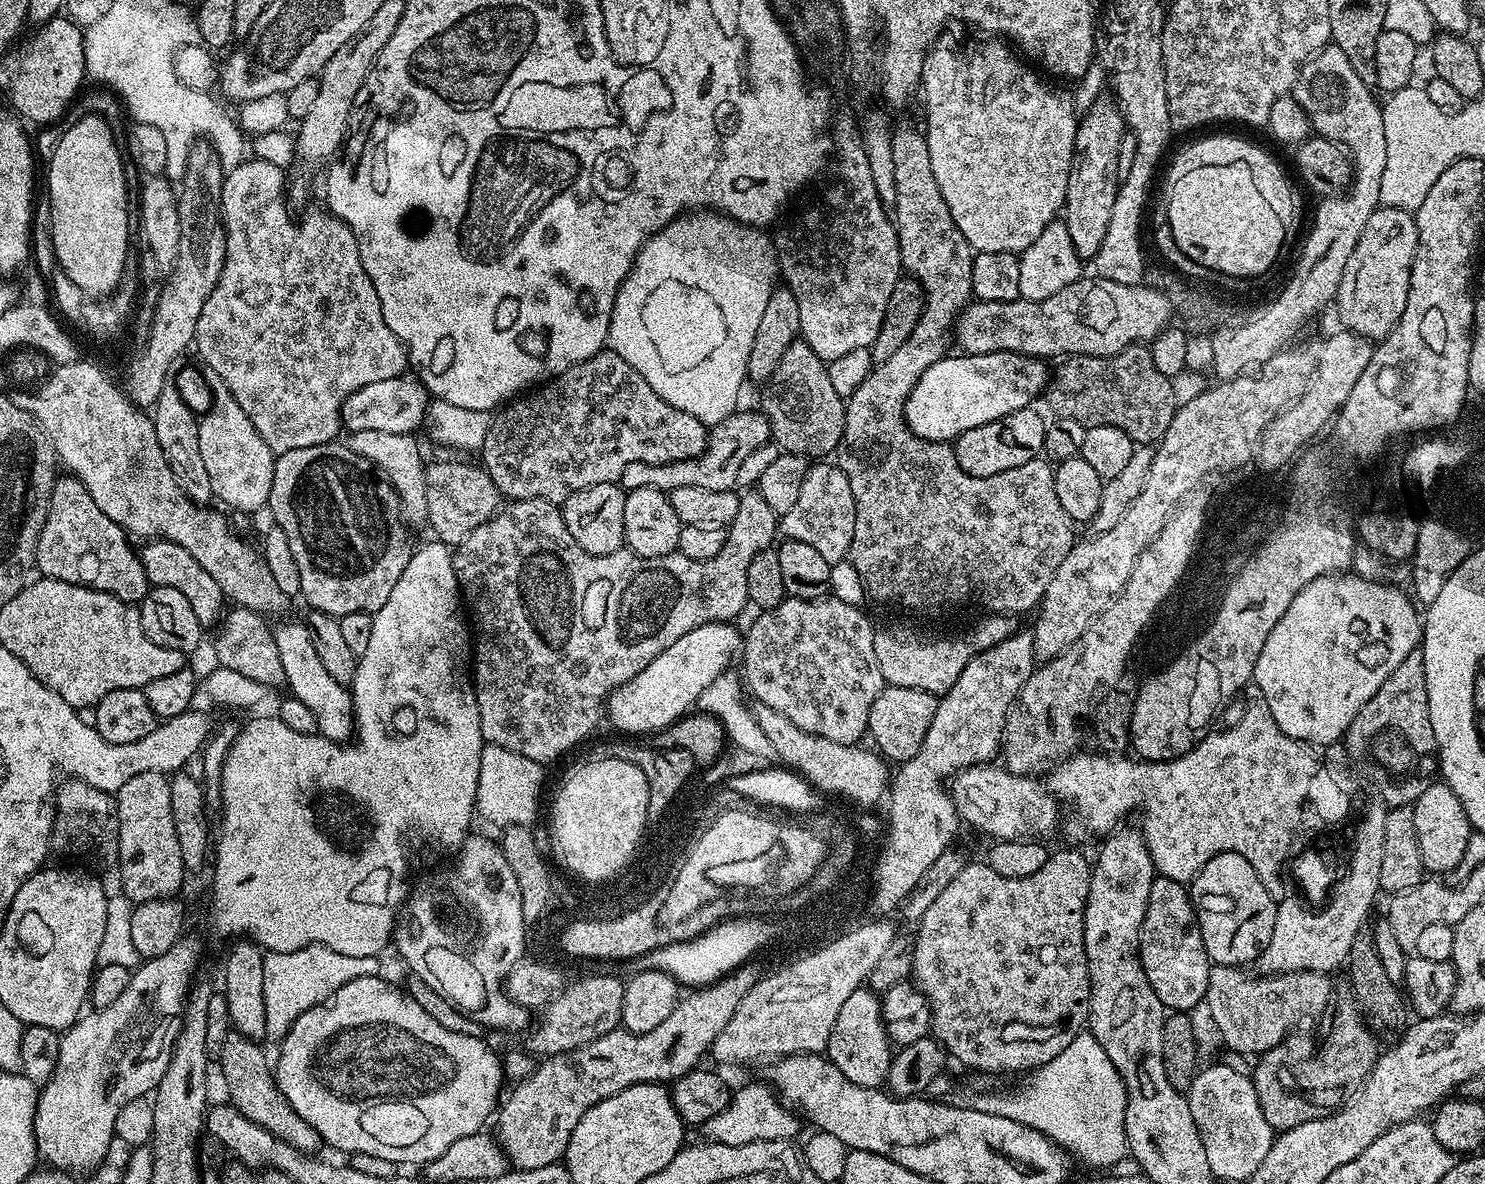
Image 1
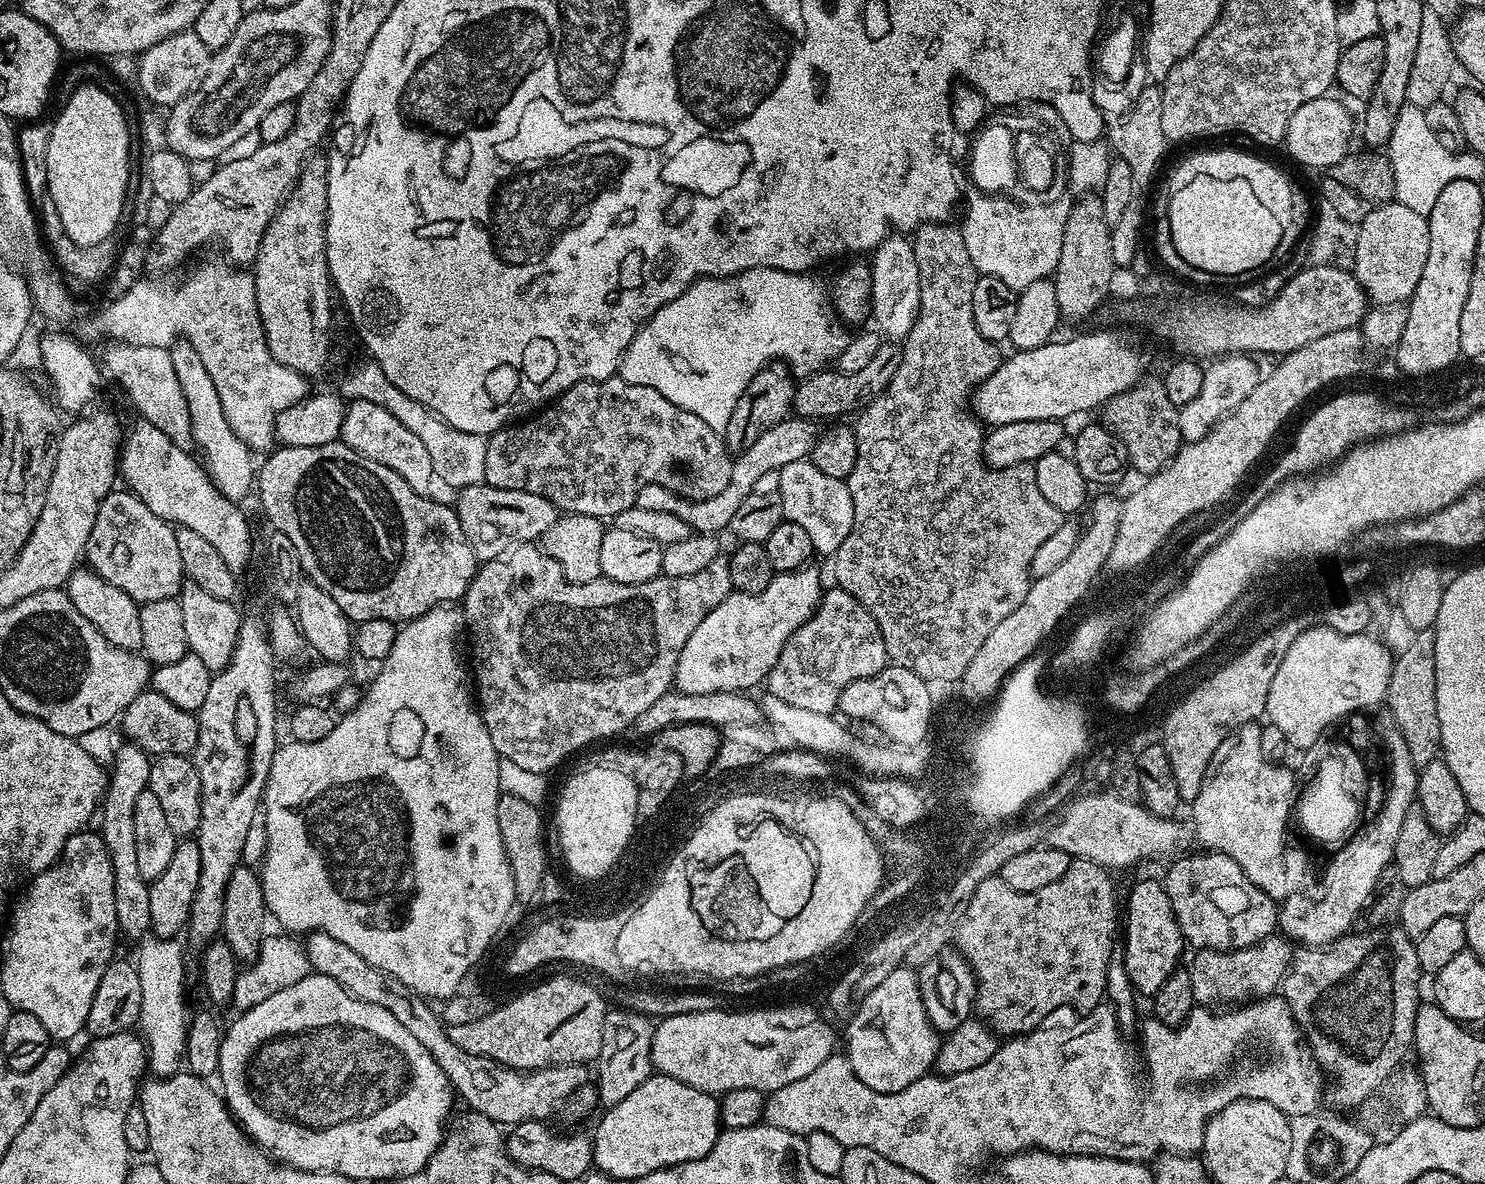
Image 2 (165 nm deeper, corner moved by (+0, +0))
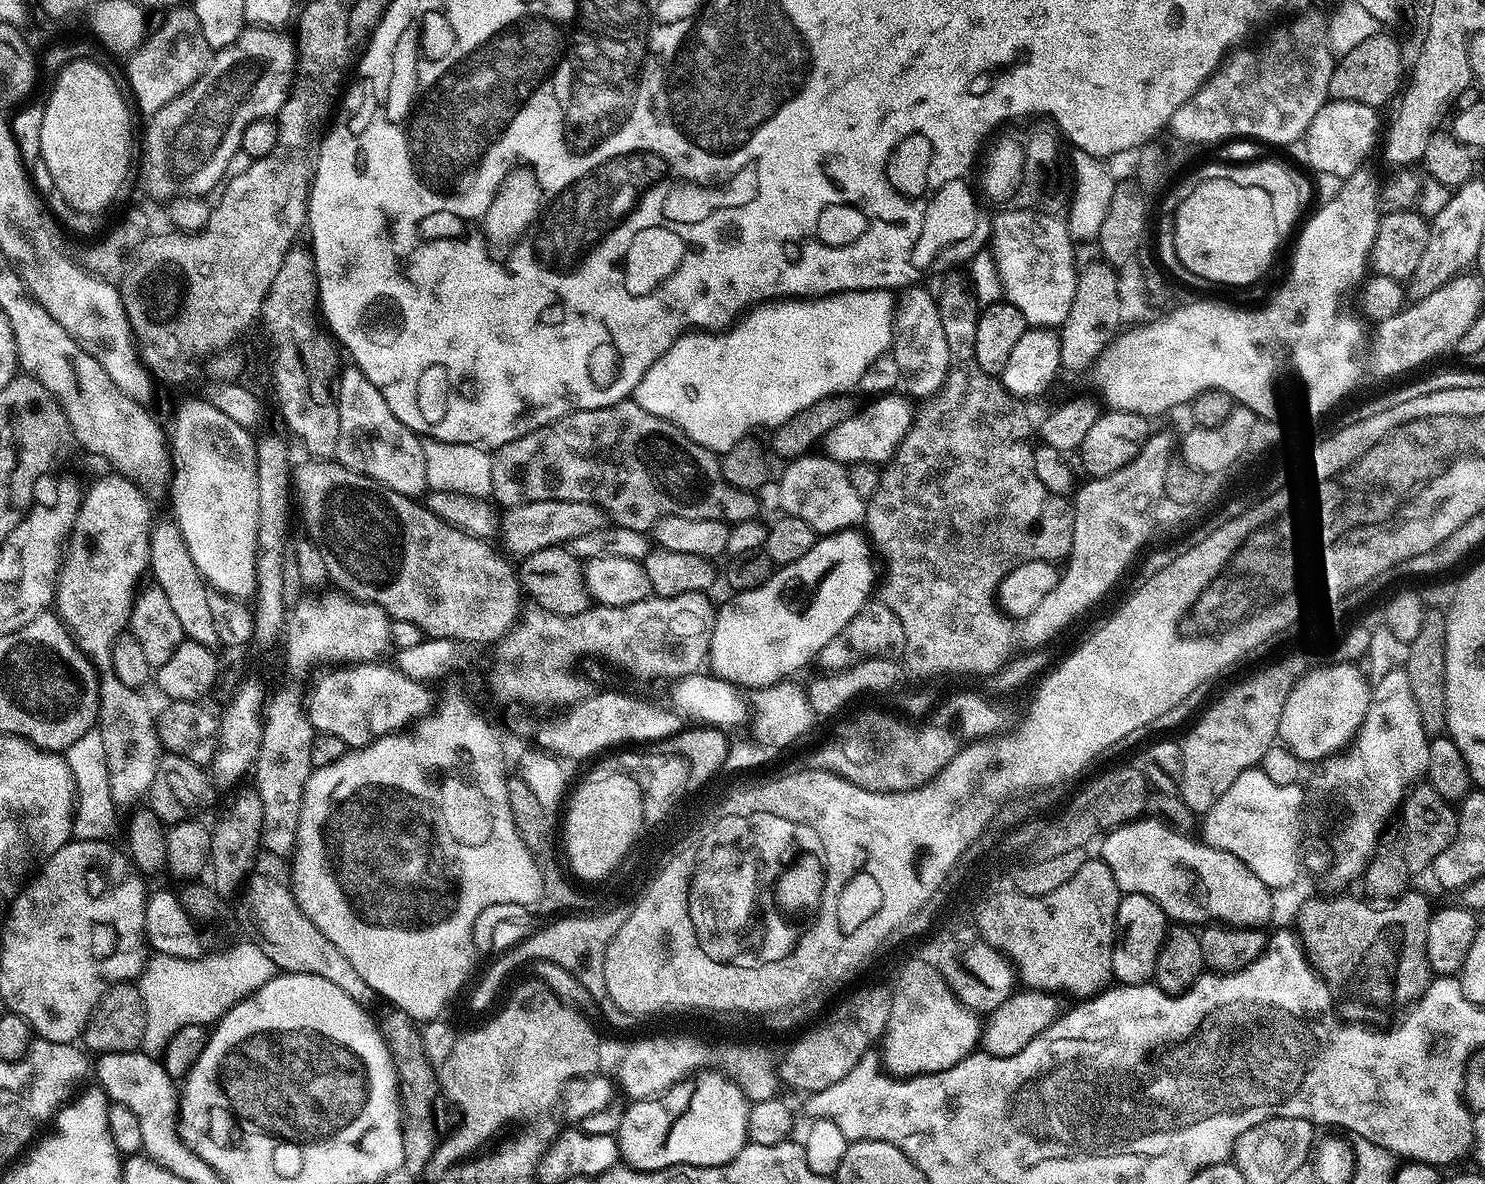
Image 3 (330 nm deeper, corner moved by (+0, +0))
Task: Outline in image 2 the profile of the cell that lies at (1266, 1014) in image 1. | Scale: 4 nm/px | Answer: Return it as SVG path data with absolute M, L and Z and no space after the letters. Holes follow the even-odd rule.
M1273 934L1257 944L1251 944L1248 948L1231 948L1228 952L1219 952L1216 948L1201 948L1193 951L1192 965L1187 965L1190 976L1190 985L1193 987L1192 1000L1204 1006L1216 1006L1219 1000L1232 1000L1228 1002L1248 1002L1253 998L1263 998L1275 993L1283 985L1284 978L1292 963L1294 948L1287 939L1281 935Z

